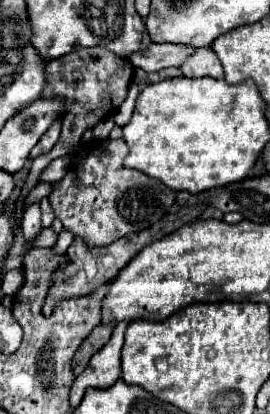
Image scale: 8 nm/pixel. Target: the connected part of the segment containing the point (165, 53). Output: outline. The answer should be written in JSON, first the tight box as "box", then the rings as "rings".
{"box":[126,44,192,72],"rings":[[[150,44],[136,54],[126,56],[134,68],[142,68],[146,72],[158,72],[168,66],[182,66],[184,60],[192,54],[192,48],[186,46],[172,46],[172,44]]]}

